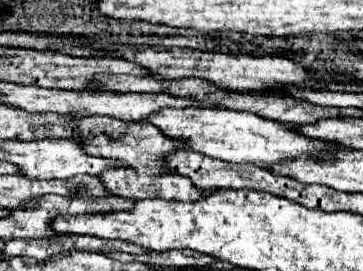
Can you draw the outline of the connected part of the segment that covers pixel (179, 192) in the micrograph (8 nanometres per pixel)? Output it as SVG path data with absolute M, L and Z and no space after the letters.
M108 168L98 176L102 186L108 194L122 196L128 200L146 200L146 198L172 198L180 202L200 200L210 192L198 192L190 184L190 180L178 174L164 174L164 176L142 176L136 174L132 168Z

